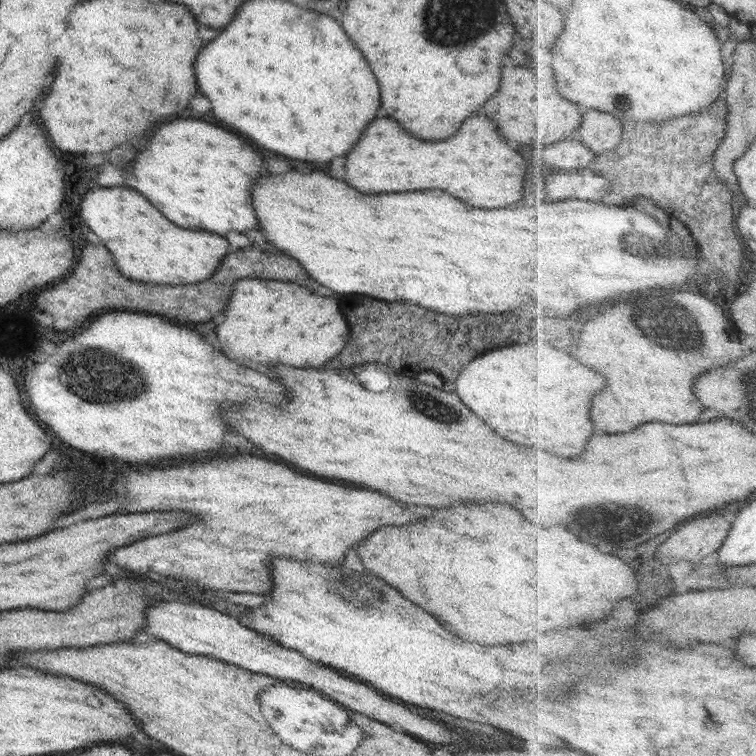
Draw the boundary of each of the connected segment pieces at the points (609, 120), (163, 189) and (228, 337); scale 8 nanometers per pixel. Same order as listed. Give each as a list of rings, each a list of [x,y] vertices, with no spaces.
[[[588,110],[580,138],[582,142],[592,147],[599,155],[620,147],[626,133],[625,122],[616,115],[602,110]]]
[[[194,118],[160,124],[158,130],[154,130],[150,140],[146,142],[144,150],[140,150],[134,160],[126,164],[126,172],[130,174],[128,186],[144,194],[176,226],[188,230],[208,230],[220,236],[226,236],[228,232],[254,230],[258,226],[250,200],[250,188],[254,178],[266,174],[262,156],[242,138],[224,128]]]
[[[260,278],[238,280],[224,310],[224,322],[216,325],[220,350],[230,360],[248,358],[264,366],[290,364],[294,368],[320,368],[332,360],[350,338],[338,302],[308,292],[290,282]]]

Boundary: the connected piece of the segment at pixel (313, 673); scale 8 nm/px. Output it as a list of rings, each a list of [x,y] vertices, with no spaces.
[[[174,598],[162,599],[146,607],[146,625],[142,627],[142,632],[156,636],[156,639],[179,648],[186,654],[196,656],[206,655],[210,658],[218,658],[224,662],[240,666],[244,670],[250,670],[254,674],[266,674],[278,680],[294,680],[302,682],[310,689],[322,692],[324,696],[330,696],[332,700],[340,702],[346,709],[365,714],[374,720],[383,722],[393,727],[396,731],[402,731],[411,737],[422,740],[427,744],[454,744],[462,740],[462,736],[450,728],[446,728],[442,722],[430,720],[430,716],[422,717],[416,712],[412,712],[407,705],[393,702],[384,697],[381,691],[376,690],[368,683],[359,681],[351,675],[343,674],[336,670],[330,670],[322,664],[306,660],[302,654],[296,650],[288,650],[278,646],[263,635],[253,632],[247,626],[242,626],[237,617],[230,614],[223,614],[215,610],[214,607],[202,606],[198,601],[184,602]]]

